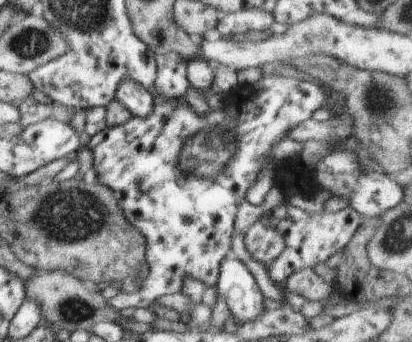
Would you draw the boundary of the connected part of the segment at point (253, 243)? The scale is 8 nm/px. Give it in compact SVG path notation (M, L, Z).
M265 214L265 217L262 216L260 219L257 219L257 222L253 223L245 234L247 251L253 260L263 263L265 268L269 268L269 265L285 249L283 237L271 227L269 219L271 219L271 215Z

